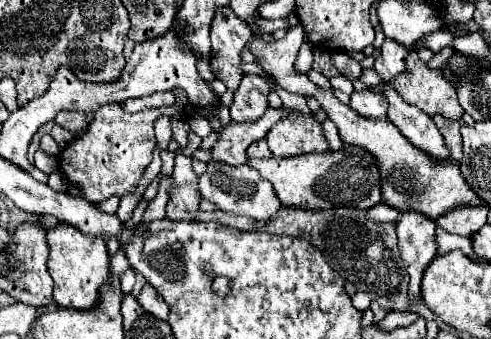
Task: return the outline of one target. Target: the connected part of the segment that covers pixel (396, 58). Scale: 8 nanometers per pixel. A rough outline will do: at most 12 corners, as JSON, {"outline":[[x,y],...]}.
{"outline":[[385,38],[375,70],[389,78],[405,72],[407,48]]}

